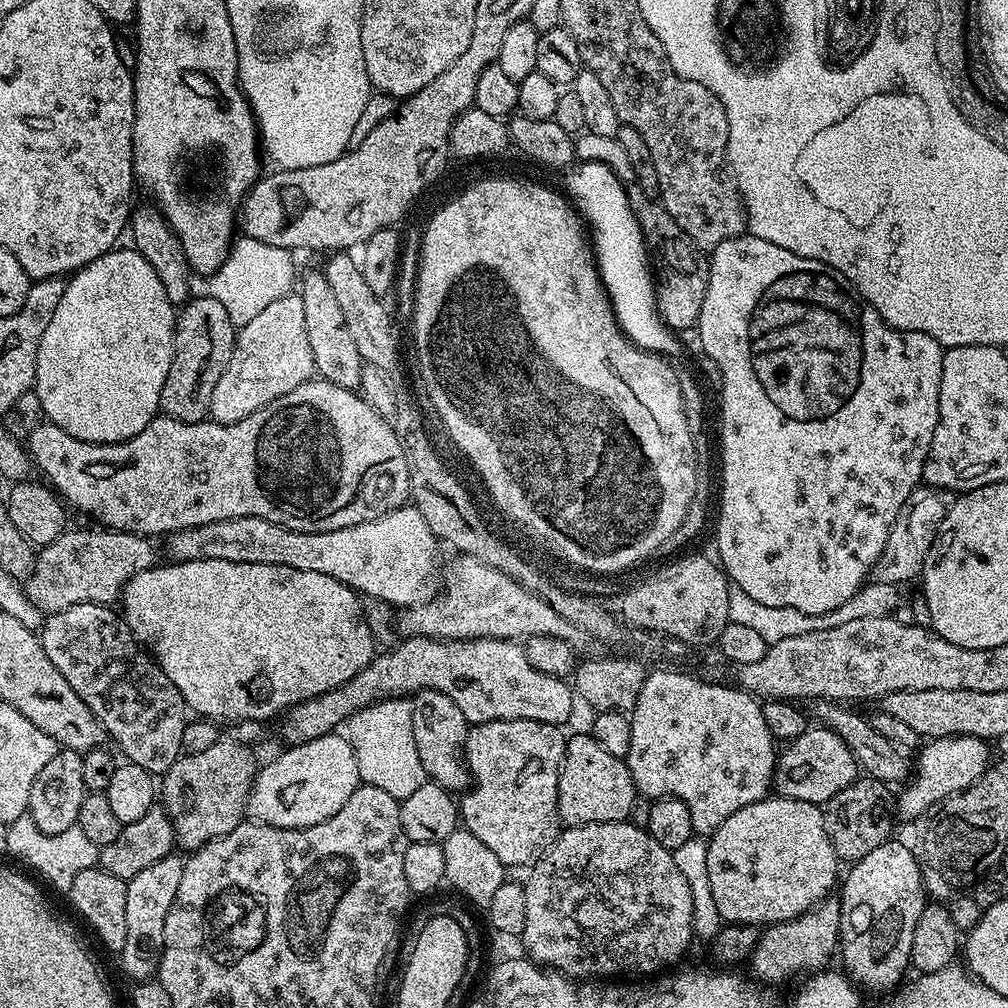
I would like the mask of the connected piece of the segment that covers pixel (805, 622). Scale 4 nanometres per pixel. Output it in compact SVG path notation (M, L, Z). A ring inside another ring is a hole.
M735 586L729 587L727 614L731 623L742 624L753 628L768 644L777 644L785 638L797 637L798 634L810 633L811 630L834 629L835 626L842 626L843 623L854 622L855 619L876 618L891 615L897 609L897 602L892 600L864 600L857 598L847 600L838 610L828 611L826 615L804 614L793 607L765 606L750 598L746 590Z

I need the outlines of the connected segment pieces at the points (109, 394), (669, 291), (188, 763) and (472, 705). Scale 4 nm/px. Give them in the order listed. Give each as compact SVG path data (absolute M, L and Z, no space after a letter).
M120 246L107 252L105 256L99 256L65 283L64 293L58 302L58 310L54 310L54 318L50 318L50 326L46 326L46 334L42 334L42 342L38 346L34 389L41 400L41 410L47 423L62 426L66 434L91 444L120 444L123 440L134 438L158 415L162 386L166 382L166 374L170 370L174 354L177 309L170 302L170 298L166 298L166 289L162 287L158 274L154 274L154 266L150 266L150 262L146 262L146 258L142 258L140 252L128 248Z
M634 182L627 185L628 201L632 207L632 212L636 215L638 226L644 235L644 246L648 249L650 257L650 268L654 273L654 287L656 289L656 309L662 319L664 326L669 330L679 330L686 327L694 327L700 323L702 314L702 302L706 302L706 286L708 285L708 260L698 251L691 238L670 218L670 214L660 203L657 197L646 194Z
M221 738L199 754L181 754L174 766L163 773L158 796L172 820L176 842L181 849L198 849L214 838L230 834L230 830L245 819L248 795L258 771L256 756L252 752L249 745L240 744L235 738Z
M413 635L404 639L408 640L402 641L397 648L392 648L389 652L381 651L373 656L372 661L350 682L346 682L318 698L310 698L306 702L296 704L283 713L282 719L279 721L279 724L281 723L280 732L284 735L285 740L283 743L291 746L335 733L339 729L336 727L339 724L341 727L358 710L369 708L380 700L408 698L424 688L438 690L438 694L446 694L446 698L454 698L458 710L462 710L469 725L495 720L533 720L543 724L564 726L564 723L572 716L573 685L567 679L559 680L550 674L542 674L542 670L534 670L534 666L530 666L530 658L526 658L523 643L514 640L491 640L490 638L435 640L432 636Z

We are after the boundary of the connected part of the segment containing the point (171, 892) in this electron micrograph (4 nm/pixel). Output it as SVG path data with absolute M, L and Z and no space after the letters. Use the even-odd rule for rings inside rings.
M173 854L146 866L134 878L127 881L126 890L126 946L118 953L120 968L132 982L147 980L157 975L160 955L164 952L166 938L166 914L174 906L178 894L178 882L182 882L184 860Z

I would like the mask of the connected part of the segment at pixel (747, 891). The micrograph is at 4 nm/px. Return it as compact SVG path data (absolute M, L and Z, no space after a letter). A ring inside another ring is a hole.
M772 794L763 800L754 802L750 806L742 806L738 810L734 810L734 814L730 814L730 818L726 818L726 822L722 822L718 826L715 834L707 837L707 841L706 874L710 874L710 894L714 894L714 906L718 906L718 914L721 921L729 924L767 926L769 924L793 920L801 916L804 912L809 912L811 908L816 907L821 900L825 899L831 893L828 891L832 887L832 891L837 887L838 876L836 880L836 867L838 867L838 861L836 859L836 851L830 842L828 831L824 825L824 808L821 805L802 802L801 800L792 800L788 796Z

